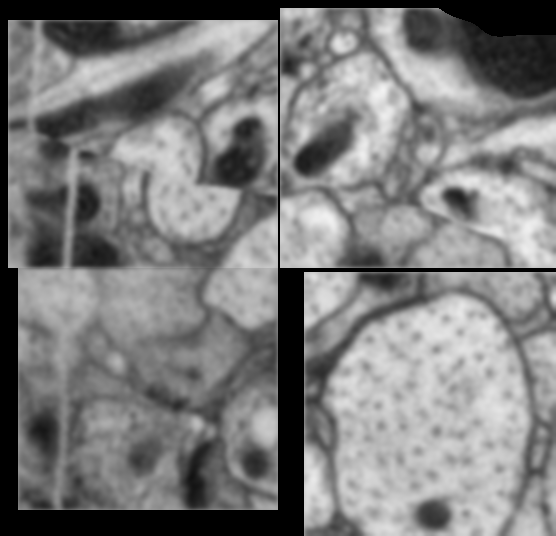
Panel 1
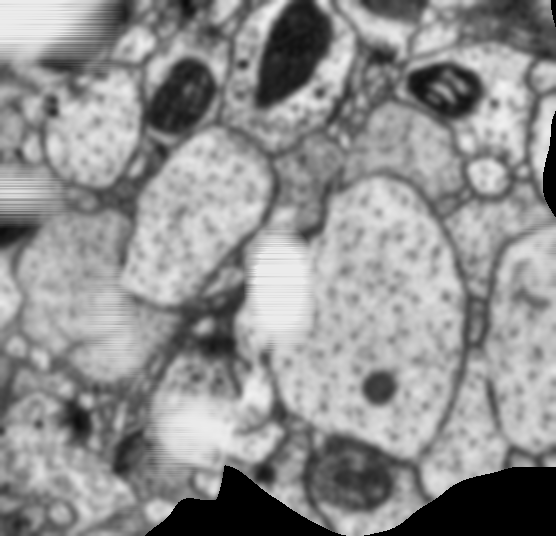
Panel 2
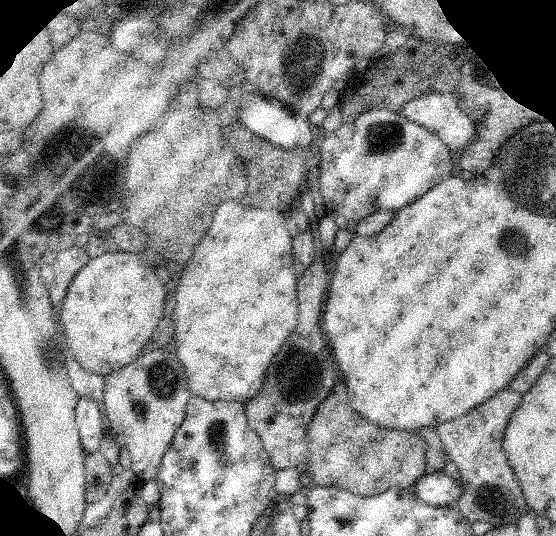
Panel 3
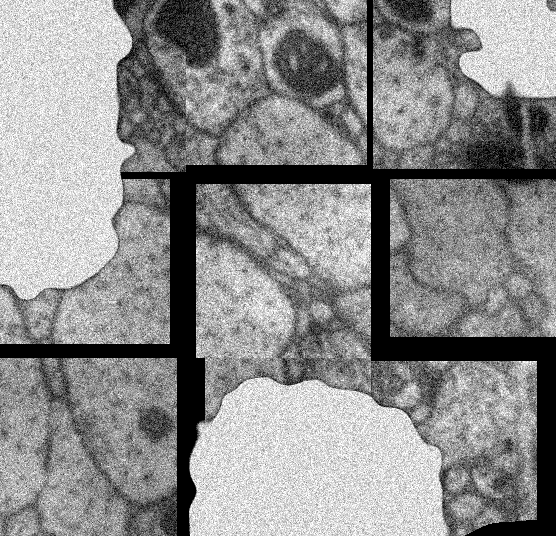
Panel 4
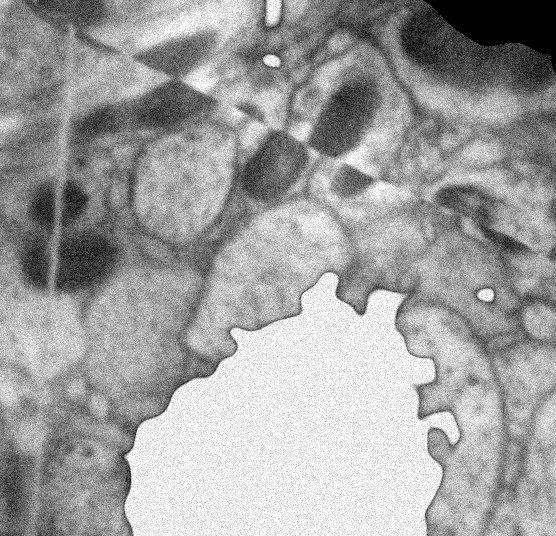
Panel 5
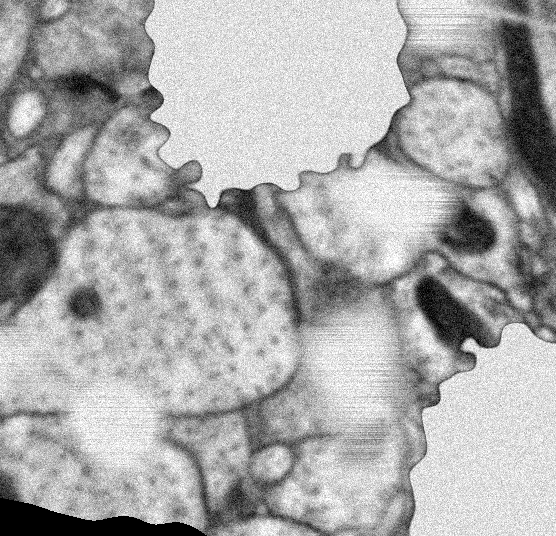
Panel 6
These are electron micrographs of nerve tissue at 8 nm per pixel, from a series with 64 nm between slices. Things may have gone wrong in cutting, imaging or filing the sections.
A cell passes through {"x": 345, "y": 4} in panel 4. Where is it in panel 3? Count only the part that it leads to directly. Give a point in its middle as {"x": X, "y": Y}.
{"x": 89, "y": 422}

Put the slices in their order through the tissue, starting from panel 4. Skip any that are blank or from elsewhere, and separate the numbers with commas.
4, 2, 5, 6, 1, 3

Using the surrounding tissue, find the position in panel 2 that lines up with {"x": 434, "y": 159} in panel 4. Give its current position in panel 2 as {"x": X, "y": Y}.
{"x": 70, "y": 206}

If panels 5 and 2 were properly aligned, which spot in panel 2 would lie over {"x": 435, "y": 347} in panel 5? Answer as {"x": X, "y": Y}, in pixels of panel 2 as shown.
{"x": 383, "y": 214}

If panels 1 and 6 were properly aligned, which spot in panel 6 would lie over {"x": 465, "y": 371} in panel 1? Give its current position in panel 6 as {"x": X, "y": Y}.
{"x": 221, "y": 351}

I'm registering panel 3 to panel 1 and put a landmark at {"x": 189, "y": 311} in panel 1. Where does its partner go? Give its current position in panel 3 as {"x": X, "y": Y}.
{"x": 229, "y": 185}

